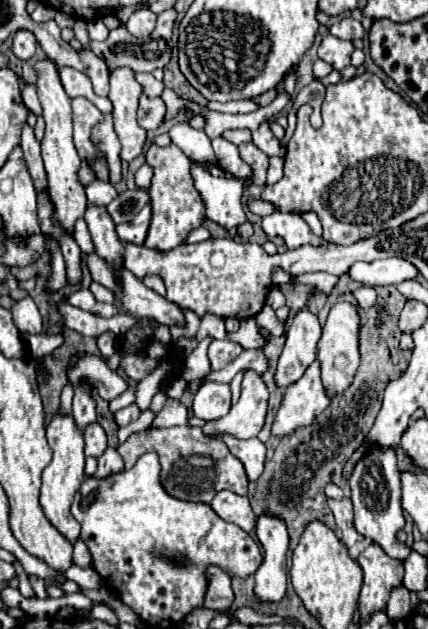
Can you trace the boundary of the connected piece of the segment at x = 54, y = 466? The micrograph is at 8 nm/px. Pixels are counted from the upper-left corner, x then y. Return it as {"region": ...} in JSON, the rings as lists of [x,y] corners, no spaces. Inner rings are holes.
{"region":[[[55,415],[53,421],[47,427],[47,441],[53,449],[53,461],[45,467],[43,471],[43,485],[41,485],[41,507],[45,517],[51,521],[51,525],[69,541],[75,545],[75,541],[79,539],[79,529],[81,525],[77,523],[77,519],[73,519],[69,507],[73,501],[73,495],[79,491],[81,483],[83,483],[83,463],[85,463],[85,455],[83,455],[83,433],[75,427],[73,417],[61,417]]]}

